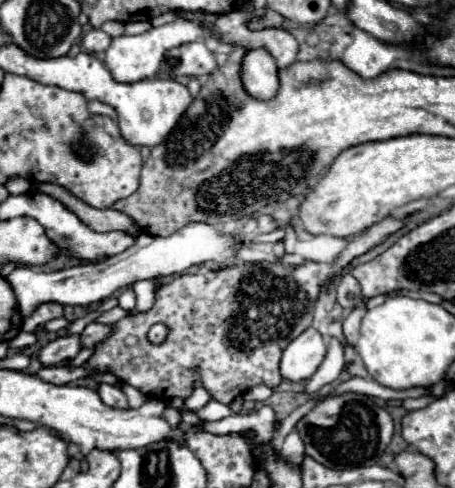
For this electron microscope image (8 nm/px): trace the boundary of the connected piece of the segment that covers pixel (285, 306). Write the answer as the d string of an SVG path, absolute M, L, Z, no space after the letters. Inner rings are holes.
M385 219L373 225L371 229L367 229L365 233L351 237L349 247L335 259L333 265L307 261L301 267L293 269L285 263L241 263L225 271L205 269L199 273L181 275L175 281L161 285L155 291L155 305L151 311L129 315L115 325L101 325L101 323L87 325L85 331L81 333L83 347L91 347L91 345L97 347L91 359L87 361L87 365L97 371L115 373L125 383L137 387L143 395L153 399L173 399L173 397L187 399L193 393L193 385L197 381L203 383L211 399L225 405L241 397L247 389L261 383L275 389L281 383L281 373L279 373L281 353L297 335L301 335L311 325L319 285L327 283L331 275L339 275L353 261L353 257L363 255L365 251L369 251L371 247L375 247L387 235L395 233L401 227L403 221ZM153 323L167 325L169 333L165 337L165 343L157 345L147 339L147 331L151 329Z

